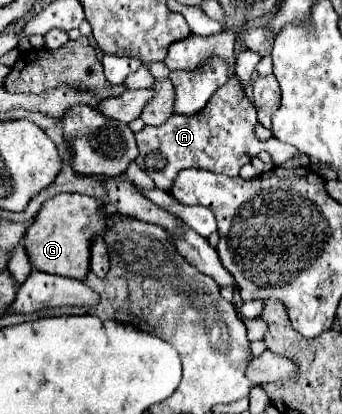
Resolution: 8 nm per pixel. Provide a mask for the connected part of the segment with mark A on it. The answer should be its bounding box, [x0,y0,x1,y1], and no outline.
[136,76,298,190]

